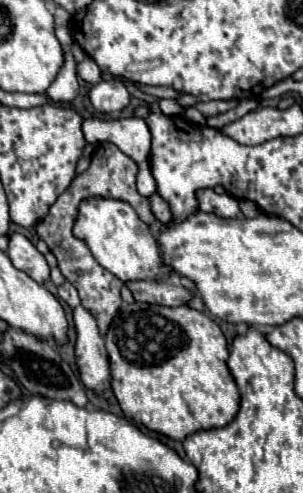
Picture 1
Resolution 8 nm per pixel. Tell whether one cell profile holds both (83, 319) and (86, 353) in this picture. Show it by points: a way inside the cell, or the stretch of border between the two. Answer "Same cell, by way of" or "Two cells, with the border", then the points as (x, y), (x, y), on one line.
Same cell, by way of (88, 352)

